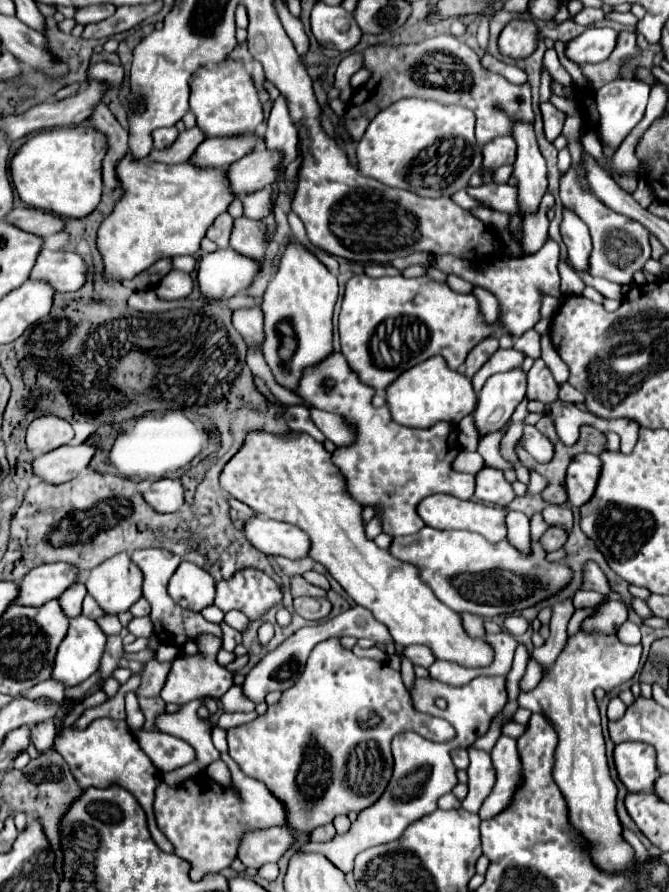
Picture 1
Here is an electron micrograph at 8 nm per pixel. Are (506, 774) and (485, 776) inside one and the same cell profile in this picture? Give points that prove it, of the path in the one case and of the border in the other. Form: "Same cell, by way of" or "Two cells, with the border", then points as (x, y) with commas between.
Two cells, with the border (478, 813), (483, 802), (491, 795), (496, 782), (496, 770), (490, 752)

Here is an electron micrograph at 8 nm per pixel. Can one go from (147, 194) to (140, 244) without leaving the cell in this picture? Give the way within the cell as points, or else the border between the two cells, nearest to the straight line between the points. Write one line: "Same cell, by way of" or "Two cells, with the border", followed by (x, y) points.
Same cell, by way of (144, 234)

